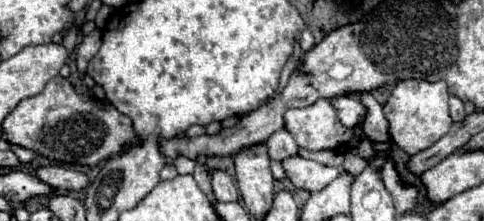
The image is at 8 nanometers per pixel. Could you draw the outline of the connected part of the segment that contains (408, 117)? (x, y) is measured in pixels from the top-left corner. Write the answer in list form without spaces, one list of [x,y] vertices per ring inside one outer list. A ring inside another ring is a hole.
[[[426,80],[398,82],[382,108],[394,144],[412,156],[438,142],[452,126],[452,118],[448,114],[448,96],[450,94],[444,82],[426,82]]]

